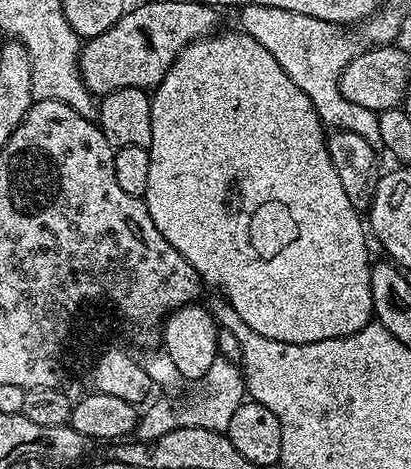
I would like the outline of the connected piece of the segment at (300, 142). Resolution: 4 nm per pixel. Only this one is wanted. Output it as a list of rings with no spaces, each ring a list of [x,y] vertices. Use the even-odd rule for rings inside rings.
[[[239,29],[222,31],[195,39],[193,43],[187,43],[182,49],[182,53],[178,53],[174,65],[170,65],[166,77],[162,77],[162,81],[151,92],[152,143],[147,148],[150,153],[150,181],[146,184],[146,193],[142,197],[144,204],[148,207],[150,217],[154,217],[154,225],[158,225],[158,233],[162,233],[162,237],[166,237],[166,241],[170,241],[170,245],[174,245],[174,249],[178,249],[178,253],[182,253],[182,257],[186,257],[186,261],[190,261],[190,265],[194,265],[194,269],[207,286],[209,283],[212,289],[224,295],[226,301],[230,301],[230,305],[234,305],[238,317],[242,317],[242,321],[246,321],[246,325],[250,325],[250,329],[254,329],[254,333],[262,333],[262,337],[283,343],[313,343],[323,339],[340,339],[344,335],[352,335],[366,326],[374,315],[372,290],[370,289],[373,264],[368,263],[368,243],[364,240],[366,227],[363,222],[360,224],[361,212],[357,211],[354,205],[350,205],[350,197],[346,197],[346,189],[342,189],[342,181],[338,181],[338,173],[330,161],[325,124],[320,122],[314,105],[310,105],[310,97],[306,97],[306,93],[302,93],[302,89],[298,89],[298,85],[294,85],[294,81],[290,81],[290,77],[286,77],[282,65],[278,65],[278,61],[274,61],[274,56],[267,49],[262,49],[262,45],[258,45],[258,41],[254,41],[254,37],[244,34]]]

